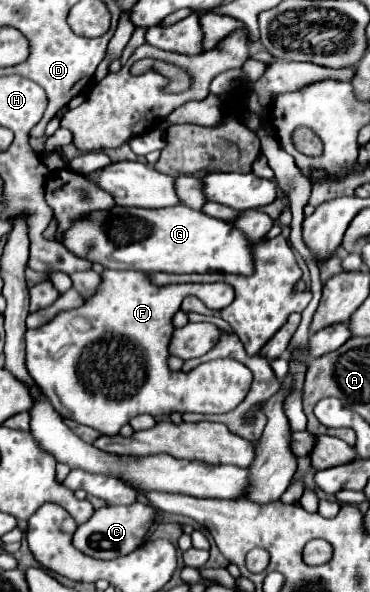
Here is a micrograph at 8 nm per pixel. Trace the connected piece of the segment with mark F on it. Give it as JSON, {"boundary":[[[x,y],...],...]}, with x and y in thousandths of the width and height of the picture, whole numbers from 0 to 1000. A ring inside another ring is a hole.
{"boundary":[[[281,456],[276,480],[265,493],[222,514],[222,520],[178,524],[146,534],[130,547],[70,561],[70,625],[86,642],[103,649],[114,666],[130,672],[141,689],[168,703],[211,716],[259,723],[286,736],[319,733],[319,726],[346,716],[351,706],[373,699],[405,703],[459,703],[465,696],[530,696],[530,699],[611,699],[632,693],[670,666],[681,649],[681,628],[643,608],[573,608],[524,622],[524,628],[465,628],[454,622],[454,581],[470,564],[465,537],[486,524],[492,507],[508,497],[535,500],[562,520],[611,520],[632,507],[632,490],[616,480],[459,480],[416,483],[405,480],[405,463],[368,456]],[[254,642],[303,642],[303,672],[276,666],[276,655],[249,662],[232,652],[249,652]]]}

